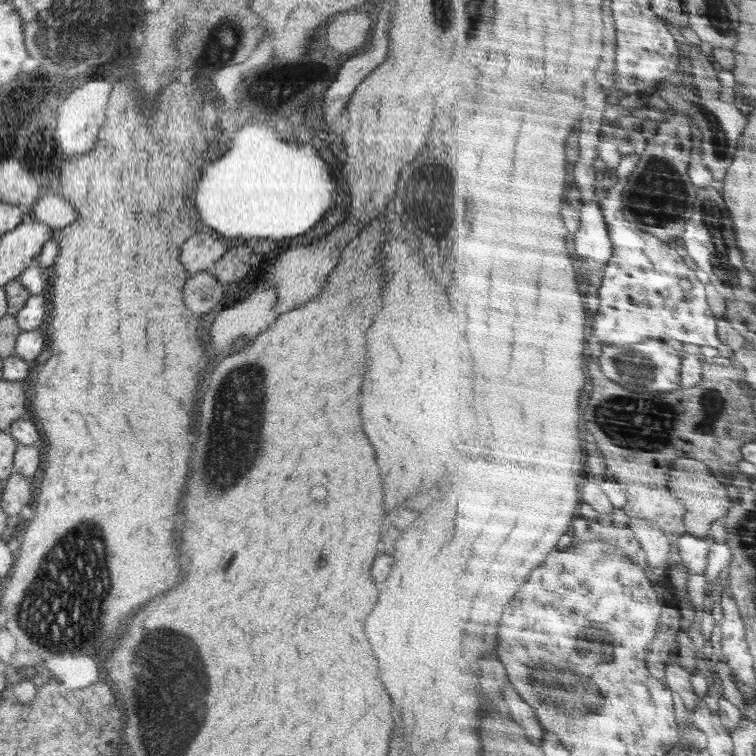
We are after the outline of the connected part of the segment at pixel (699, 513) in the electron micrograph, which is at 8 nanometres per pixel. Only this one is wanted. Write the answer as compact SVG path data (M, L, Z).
M684 458L672 464L669 473L669 490L672 490L678 499L684 500L684 504L688 507L688 514L684 519L687 532L701 539L710 536L712 524L724 518L732 510L732 506L736 505L730 496L730 487L724 484L719 477L714 476L710 467L698 460Z

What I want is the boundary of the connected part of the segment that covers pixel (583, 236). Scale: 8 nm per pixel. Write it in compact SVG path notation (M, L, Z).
M597 197L579 205L580 210L584 210L584 224L576 236L576 250L588 262L590 270L605 270L615 250L601 200Z

